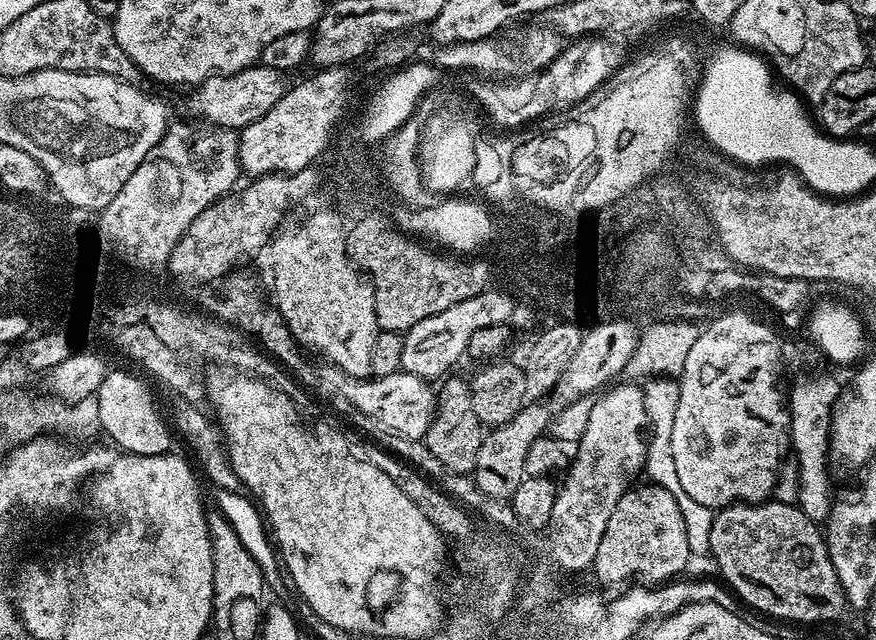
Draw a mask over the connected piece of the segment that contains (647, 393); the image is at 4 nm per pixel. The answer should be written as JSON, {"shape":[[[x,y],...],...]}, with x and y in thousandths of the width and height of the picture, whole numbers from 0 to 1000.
{"shape":[[[740,591],[733,600],[735,627],[742,655],[742,689],[737,738],[744,742],[745,758],[763,763],[774,784],[774,797],[779,797],[779,816],[783,816],[783,847],[788,847],[791,866],[807,864],[811,856],[811,831],[814,813],[814,795],[801,791],[801,784],[792,784],[783,766],[776,763],[774,733],[769,728],[769,703],[765,697],[765,678],[769,672],[769,641],[774,641],[774,616],[776,602],[767,591]]]}

